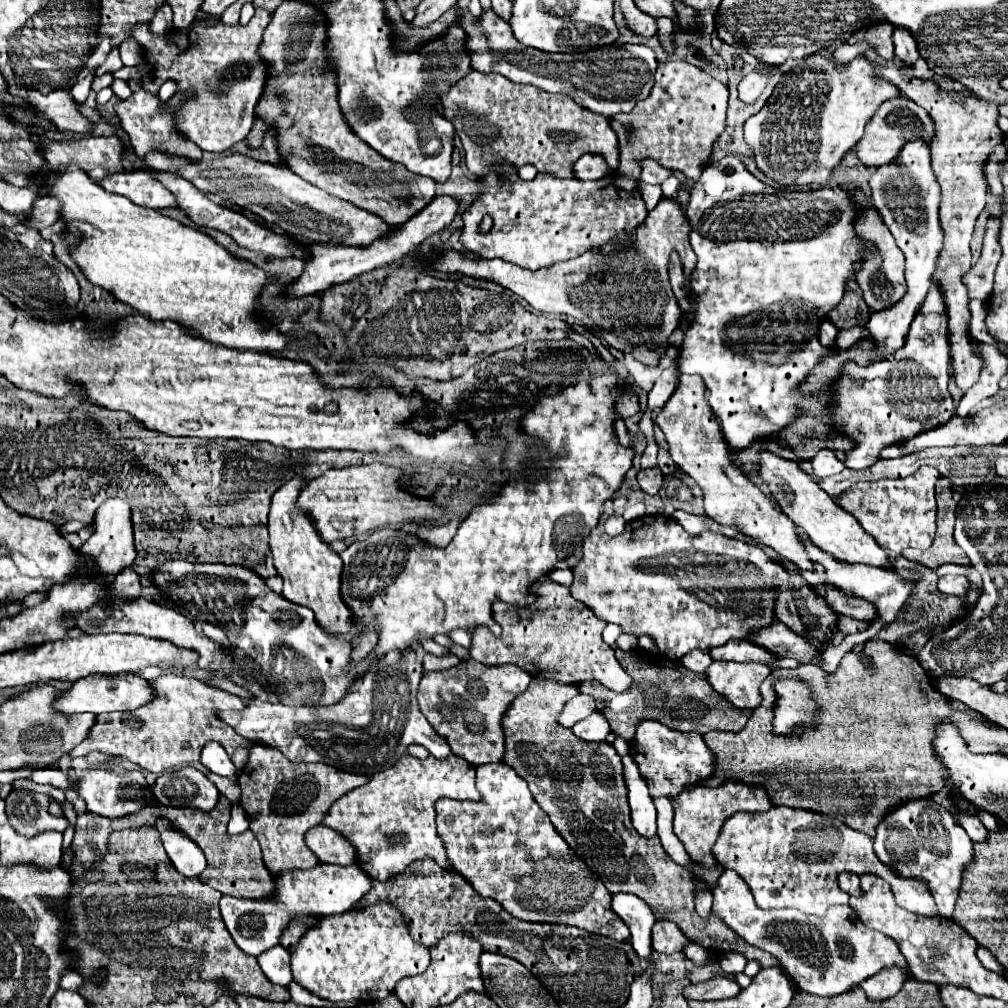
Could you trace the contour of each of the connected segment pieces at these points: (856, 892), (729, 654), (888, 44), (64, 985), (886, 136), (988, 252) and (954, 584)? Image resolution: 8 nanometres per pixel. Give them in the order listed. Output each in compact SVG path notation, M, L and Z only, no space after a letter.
M841 873L841 875L839 875L839 887L841 887L845 893L849 893L851 897L863 895L859 877L857 877L855 873Z
M731 639L727 641L723 647L711 649L709 655L713 659L725 659L725 661L755 661L755 663L765 663L769 665L771 661L779 661L777 657L773 657L771 651L767 651L765 647L759 647L751 641L737 641Z
M881 23L881 25L873 25L867 31L857 31L855 35L851 35L849 43L857 43L857 41L867 41L875 47L877 55L881 55L883 59L893 59L893 25L889 23Z
M71 971L71 975L67 973L61 979L61 989L71 989L71 991L79 993L79 989L83 989L83 985L85 985L85 979L77 971Z
M897 97L897 99L885 101L879 107L879 111L867 123L865 135L859 139L855 151L857 151L857 157L867 167L879 169L887 163L895 163L895 159L899 157L899 151L903 149L903 143L911 139L923 139L925 143L931 143L933 135L935 135L935 123L931 123L931 117L927 117L927 111L923 111L923 107L915 105L907 97Z
M989 219L981 259L967 271L967 275L963 275L963 283L967 285L969 299L987 299L991 295L993 273L995 273L999 259L1001 259L999 219Z
M945 575L939 577L939 591L949 593L949 595L967 595L967 587L971 587L971 583L967 581L967 577L963 575Z

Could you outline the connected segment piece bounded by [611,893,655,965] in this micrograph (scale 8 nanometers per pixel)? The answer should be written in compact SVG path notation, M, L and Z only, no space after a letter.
M617 893L611 903L613 911L625 921L631 931L631 945L639 959L653 965L653 945L651 945L651 927L655 923L653 911L637 895Z

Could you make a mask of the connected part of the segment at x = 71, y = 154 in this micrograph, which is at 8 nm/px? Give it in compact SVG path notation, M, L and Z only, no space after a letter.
M89 137L81 141L65 141L45 145L43 155L51 167L65 167L75 163L89 173L93 181L105 179L115 171L127 171L123 165L125 143L119 137Z

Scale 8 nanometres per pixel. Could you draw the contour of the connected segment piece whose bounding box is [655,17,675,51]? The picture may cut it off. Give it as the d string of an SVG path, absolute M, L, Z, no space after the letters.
M655 17L655 23L657 23L657 27L659 27L663 47L665 47L667 51L673 51L673 47L671 47L671 39L669 39L669 35L671 35L671 33L673 33L673 29L675 29L673 21L671 21L669 17Z

